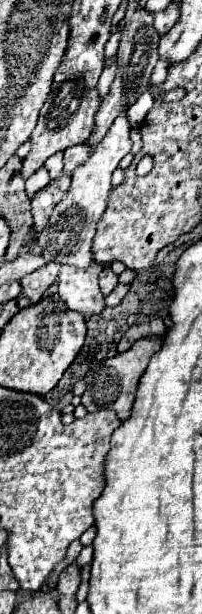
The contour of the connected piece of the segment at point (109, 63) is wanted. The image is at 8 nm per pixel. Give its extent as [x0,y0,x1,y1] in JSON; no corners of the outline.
[96,58,116,102]

